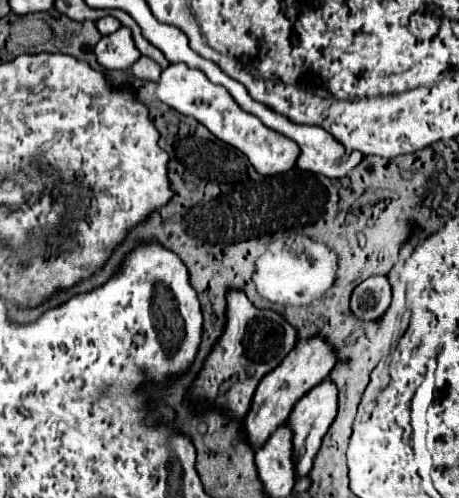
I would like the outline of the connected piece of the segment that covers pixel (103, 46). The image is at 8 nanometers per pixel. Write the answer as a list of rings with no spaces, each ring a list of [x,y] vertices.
[[[121,27],[115,33],[105,35],[97,43],[95,53],[97,53],[99,63],[109,71],[129,69],[139,59],[139,51],[137,51],[137,47],[133,43],[129,27]]]

